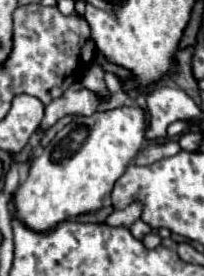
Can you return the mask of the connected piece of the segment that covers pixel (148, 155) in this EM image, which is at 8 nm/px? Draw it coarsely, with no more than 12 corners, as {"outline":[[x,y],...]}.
{"outline":[[178,143],[148,145],[134,159],[136,165],[150,165],[158,159],[180,153]]}

